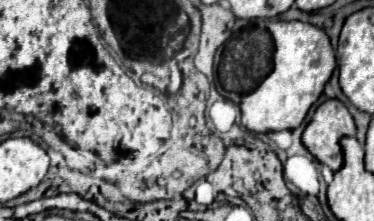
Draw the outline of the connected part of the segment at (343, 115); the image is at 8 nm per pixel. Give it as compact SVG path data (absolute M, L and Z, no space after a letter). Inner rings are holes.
M330 98L316 108L312 120L302 132L302 142L318 162L336 172L342 166L340 138L354 134L356 126L348 108L340 100Z

